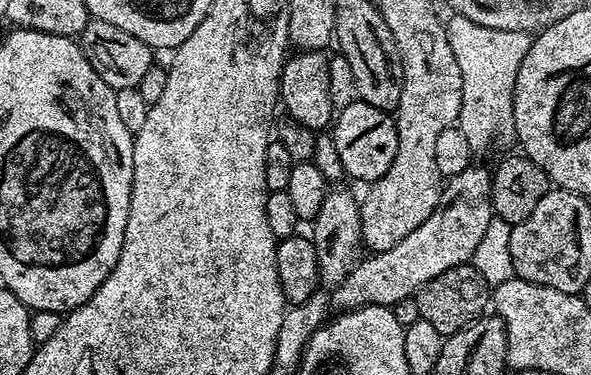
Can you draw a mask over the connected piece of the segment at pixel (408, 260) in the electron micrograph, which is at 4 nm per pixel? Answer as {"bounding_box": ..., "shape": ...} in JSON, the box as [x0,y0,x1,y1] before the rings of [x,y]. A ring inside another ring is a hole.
{"bounding_box":[331,164,493,312],"shape":[[[471,164],[464,172],[447,179],[444,191],[440,194],[438,208],[426,216],[423,224],[418,224],[406,240],[394,244],[394,248],[386,248],[369,253],[369,258],[361,257],[352,267],[351,272],[331,291],[331,309],[336,312],[357,310],[360,306],[396,306],[402,300],[413,297],[434,276],[442,276],[446,268],[454,268],[471,263],[474,248],[478,248],[482,236],[486,236],[486,228],[493,220],[492,212],[492,170],[489,167]]]}

